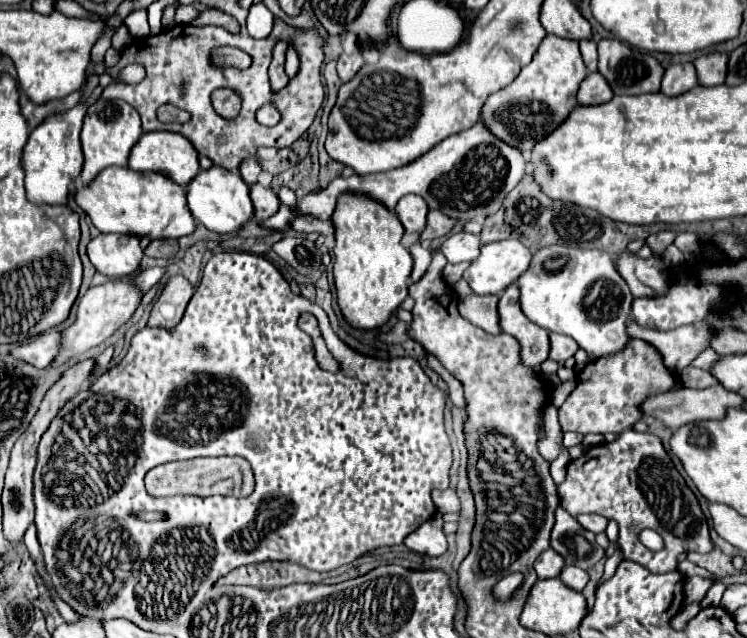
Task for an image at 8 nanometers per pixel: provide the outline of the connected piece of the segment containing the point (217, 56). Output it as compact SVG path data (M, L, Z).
M217 48L217 50L213 50L211 58L213 58L213 64L217 64L217 66L247 68L251 64L251 56L239 48Z

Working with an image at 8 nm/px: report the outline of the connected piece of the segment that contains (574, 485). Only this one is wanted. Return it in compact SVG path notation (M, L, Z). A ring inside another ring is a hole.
M625 430L615 442L589 448L581 458L571 460L567 466L567 478L557 486L557 492L561 506L573 516L595 512L617 520L619 548L623 558L645 566L649 572L673 570L677 556L683 552L705 554L713 548L709 524L697 496L675 470L671 456L663 448L661 438L655 434ZM643 528L653 528L663 536L663 550L641 554L641 542L637 534Z

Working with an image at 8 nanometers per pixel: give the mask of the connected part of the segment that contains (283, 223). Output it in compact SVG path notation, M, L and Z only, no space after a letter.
M281 204L279 212L277 212L275 216L271 216L269 220L261 222L261 224L269 226L269 228L275 228L275 230L287 230L287 226L289 226L289 220L291 220L291 210L289 210L285 204Z

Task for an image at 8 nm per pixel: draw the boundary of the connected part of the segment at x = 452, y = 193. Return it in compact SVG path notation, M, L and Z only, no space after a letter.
M479 120L469 130L445 138L433 150L429 150L409 166L403 166L399 170L389 170L385 174L367 174L367 176L353 174L349 178L341 176L335 178L319 194L307 194L305 198L299 198L297 214L311 214L321 220L329 220L335 210L337 196L341 192L351 190L357 194L369 194L371 198L377 198L389 210L395 210L397 202L405 194L417 194L427 202L431 210L441 210L441 214L453 220L467 222L479 216L495 214L501 208L505 196L513 190L513 186L519 184L523 174L525 174L525 160L521 152L515 146L509 146L507 142L493 138L493 134L485 130L485 122Z

